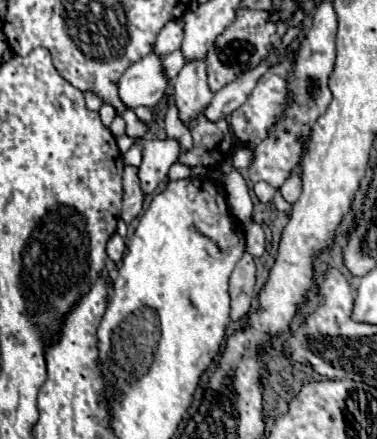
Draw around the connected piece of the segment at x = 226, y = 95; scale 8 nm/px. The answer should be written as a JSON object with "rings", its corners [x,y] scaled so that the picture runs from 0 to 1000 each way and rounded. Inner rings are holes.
{"rings":[[[700,139],[679,157],[668,157],[658,166],[642,166],[626,185],[605,189],[594,203],[573,207],[557,239],[541,248],[541,267],[552,267],[552,276],[599,271],[621,248],[631,248],[658,226],[658,216],[668,212],[679,185],[711,157],[711,148],[716,144]]]}

